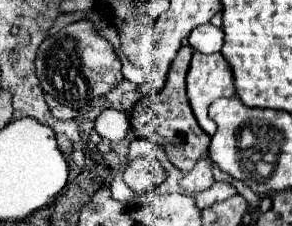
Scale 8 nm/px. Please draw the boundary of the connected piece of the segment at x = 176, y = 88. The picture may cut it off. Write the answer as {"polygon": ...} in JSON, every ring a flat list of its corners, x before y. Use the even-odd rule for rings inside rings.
{"polygon":[[189,45,181,47,175,61,169,67,163,89,139,99,131,111,131,127,141,137,151,139,159,147,163,147,163,151,167,149,167,157,183,173,189,173,193,169,193,165,197,163,197,159,209,153,209,141,211,141,211,137,205,131,201,131,201,127,197,125,191,105,189,105,189,99,187,99,187,93,185,93,185,75,189,69,191,53,193,53,193,49]]}

